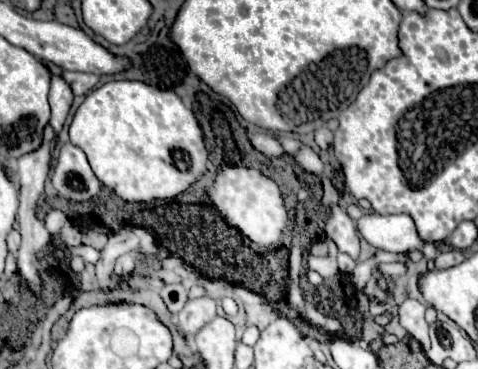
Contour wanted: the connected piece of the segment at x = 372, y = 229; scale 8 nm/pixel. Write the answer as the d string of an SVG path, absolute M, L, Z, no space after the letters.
M363 214L357 220L357 232L371 246L385 252L413 252L425 246L407 214Z

